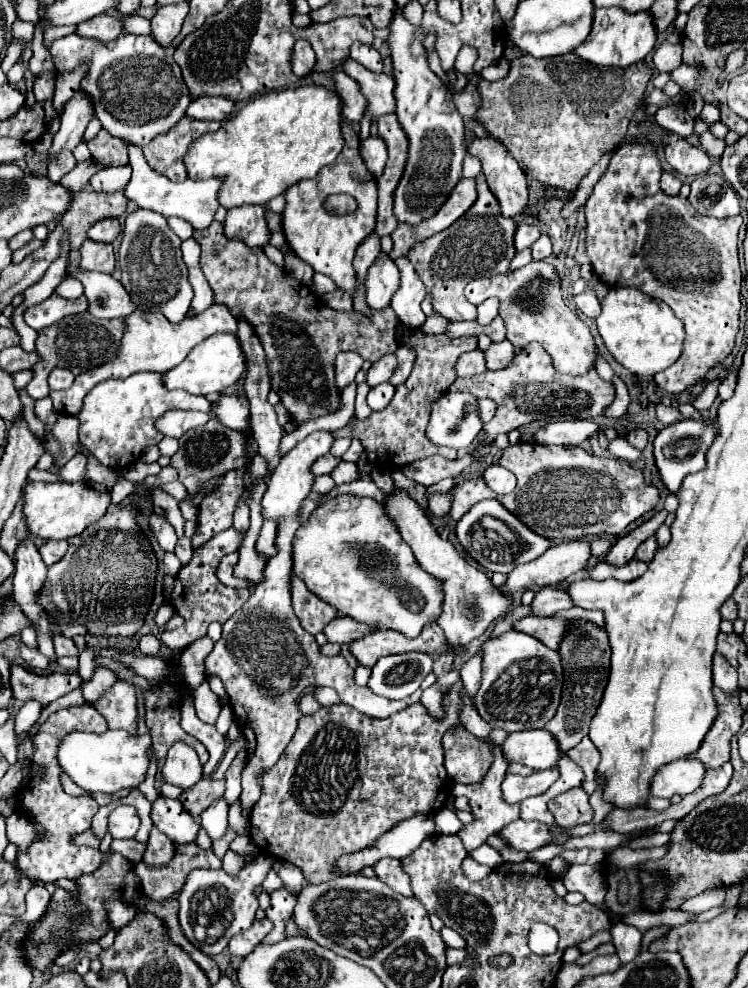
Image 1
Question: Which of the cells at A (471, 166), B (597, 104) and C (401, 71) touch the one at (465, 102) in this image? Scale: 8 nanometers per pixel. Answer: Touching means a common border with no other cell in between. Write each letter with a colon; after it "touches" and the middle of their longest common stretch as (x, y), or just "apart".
A: apart
B: touches (478, 109)
C: touches (458, 111)

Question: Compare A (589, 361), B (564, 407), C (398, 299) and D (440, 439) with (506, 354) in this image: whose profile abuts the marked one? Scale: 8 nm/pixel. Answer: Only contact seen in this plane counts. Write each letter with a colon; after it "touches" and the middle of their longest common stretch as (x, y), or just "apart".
A: touches (511, 343)
B: touches (506, 365)
C: apart
D: apart

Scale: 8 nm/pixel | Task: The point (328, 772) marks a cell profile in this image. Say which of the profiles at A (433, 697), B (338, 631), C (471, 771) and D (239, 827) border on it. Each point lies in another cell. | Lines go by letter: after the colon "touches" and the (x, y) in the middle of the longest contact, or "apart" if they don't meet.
A: touches (434, 714)
B: apart
C: touches (442, 751)
D: touches (249, 826)

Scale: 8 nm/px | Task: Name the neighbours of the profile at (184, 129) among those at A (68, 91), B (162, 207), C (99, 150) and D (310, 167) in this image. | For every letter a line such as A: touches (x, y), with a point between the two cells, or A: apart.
A: apart
B: touches (157, 171)
C: apart
D: touches (193, 142)

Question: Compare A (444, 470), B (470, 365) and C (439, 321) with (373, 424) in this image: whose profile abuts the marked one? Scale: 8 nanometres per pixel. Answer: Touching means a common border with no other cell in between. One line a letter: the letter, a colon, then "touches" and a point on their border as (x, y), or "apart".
A: touches (429, 456)
B: touches (459, 358)
C: touches (431, 333)

